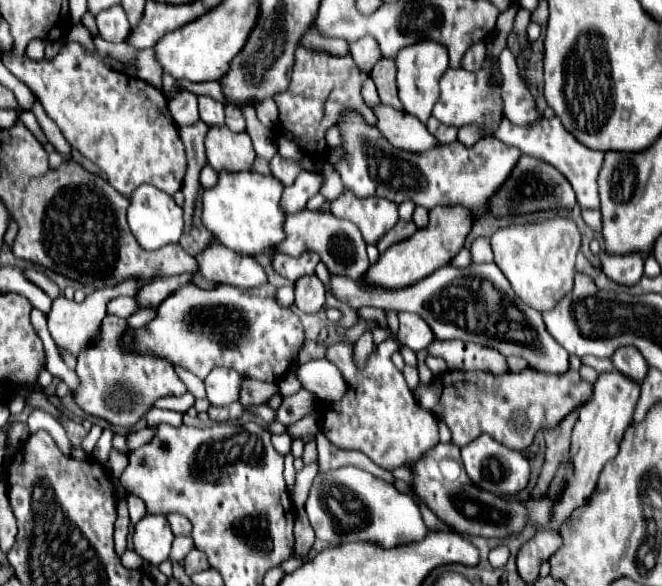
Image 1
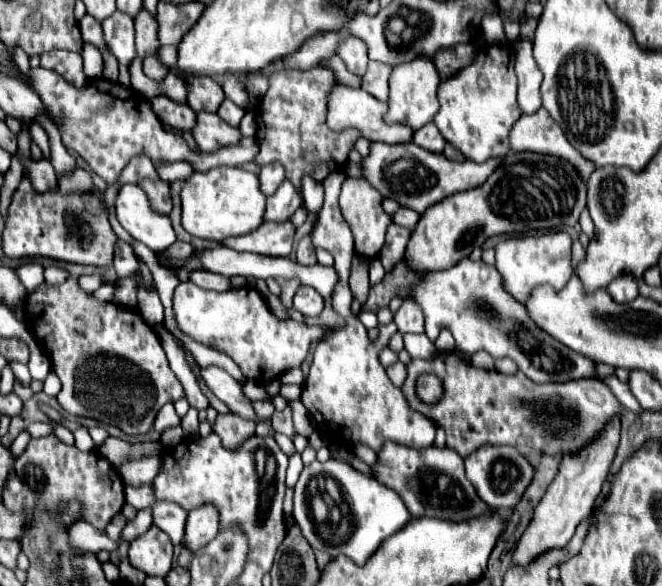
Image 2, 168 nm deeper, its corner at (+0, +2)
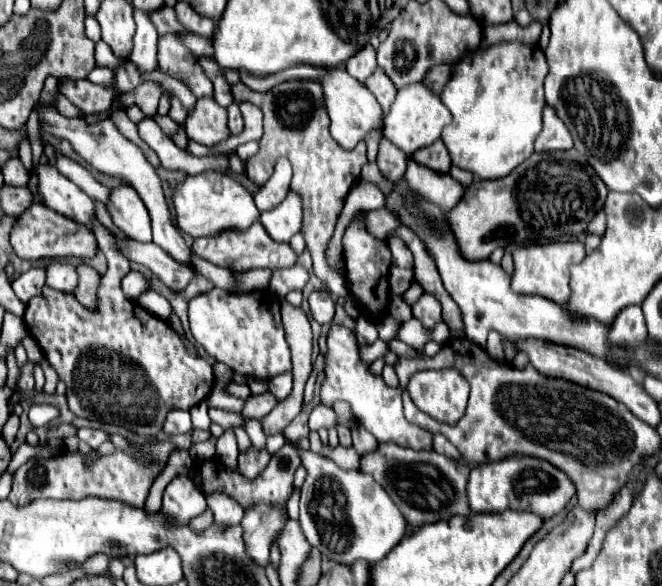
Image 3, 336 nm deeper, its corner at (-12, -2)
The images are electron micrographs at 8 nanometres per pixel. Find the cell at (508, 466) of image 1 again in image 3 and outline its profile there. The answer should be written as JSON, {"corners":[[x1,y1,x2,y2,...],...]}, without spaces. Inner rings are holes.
{"corners":[[514,455,506,457,496,463,484,465,470,465,470,479,468,479,468,505,474,513,502,513,508,509,522,509,534,511,536,515,550,519,566,509,568,501,576,495,576,485,564,471,556,469,552,463,536,457]]}

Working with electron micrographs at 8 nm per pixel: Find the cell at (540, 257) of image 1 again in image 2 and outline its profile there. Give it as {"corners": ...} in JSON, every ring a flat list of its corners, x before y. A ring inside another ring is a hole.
{"corners":[[566,231,546,233,540,237,518,237,518,239,504,239,496,245,496,269,504,277,506,289,520,301,526,303,532,289,540,285,550,285,560,291,570,275,574,273,570,265,570,247,572,239]]}

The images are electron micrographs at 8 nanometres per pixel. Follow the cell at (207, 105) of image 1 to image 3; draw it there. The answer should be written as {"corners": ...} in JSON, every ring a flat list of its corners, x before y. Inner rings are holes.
{"corners":[[172,35,160,37,158,65,160,65,160,71,186,83,190,87,190,91,194,93,194,97,200,99,200,97,214,95,212,81,204,75,196,55,184,43,180,43,180,39,176,39]]}

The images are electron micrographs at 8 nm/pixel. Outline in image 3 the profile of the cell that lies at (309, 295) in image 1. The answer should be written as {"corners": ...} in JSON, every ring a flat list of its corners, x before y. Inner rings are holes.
{"corners":[[314,291,314,293,310,293,308,303,310,303,310,313,312,313,312,317,314,317,320,325,330,325,330,323,332,323,336,303,334,303,334,299,332,299,326,291]]}

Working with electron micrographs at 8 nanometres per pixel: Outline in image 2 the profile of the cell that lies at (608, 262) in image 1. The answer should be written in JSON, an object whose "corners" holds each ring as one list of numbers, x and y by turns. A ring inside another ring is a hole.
{"corners":[[618,275,610,285,608,285,608,293,618,301,618,303,628,303,638,295,638,287,636,287,636,279,632,279,632,275]]}

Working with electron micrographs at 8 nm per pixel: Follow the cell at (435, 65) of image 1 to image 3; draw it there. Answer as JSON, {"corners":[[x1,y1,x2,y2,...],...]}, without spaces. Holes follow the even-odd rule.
{"corners":[[412,83,402,91,398,91,388,115,384,117,384,137,410,157,420,147,428,147,436,139,440,139,442,129,450,121,452,121,452,115,442,105,440,97,434,95,428,87,424,87,424,83]]}

